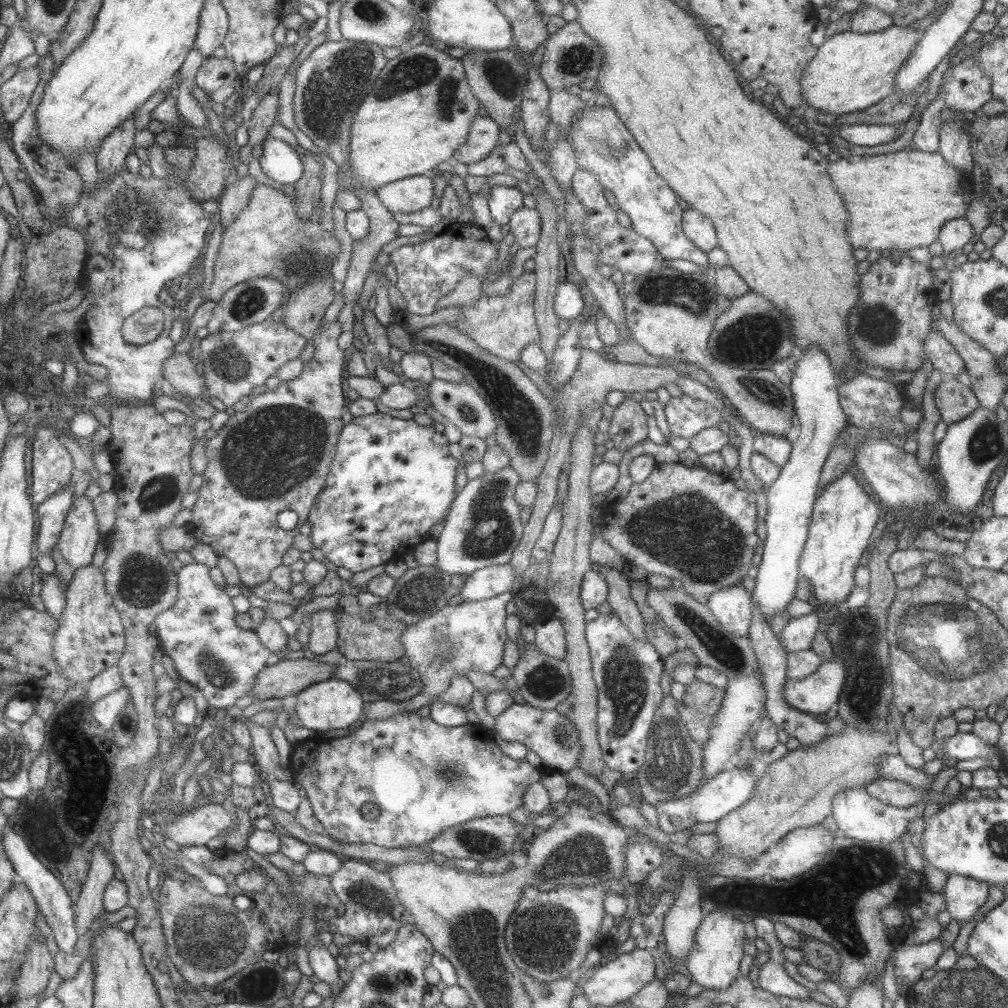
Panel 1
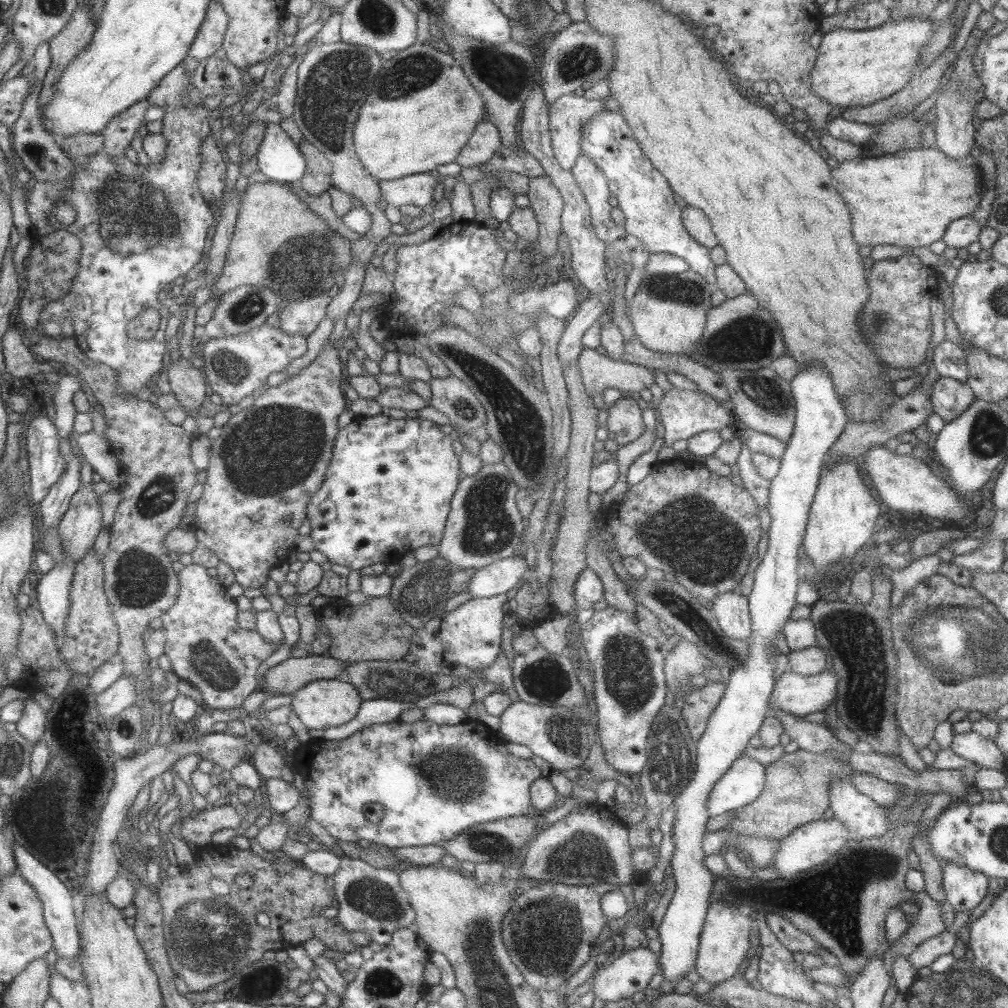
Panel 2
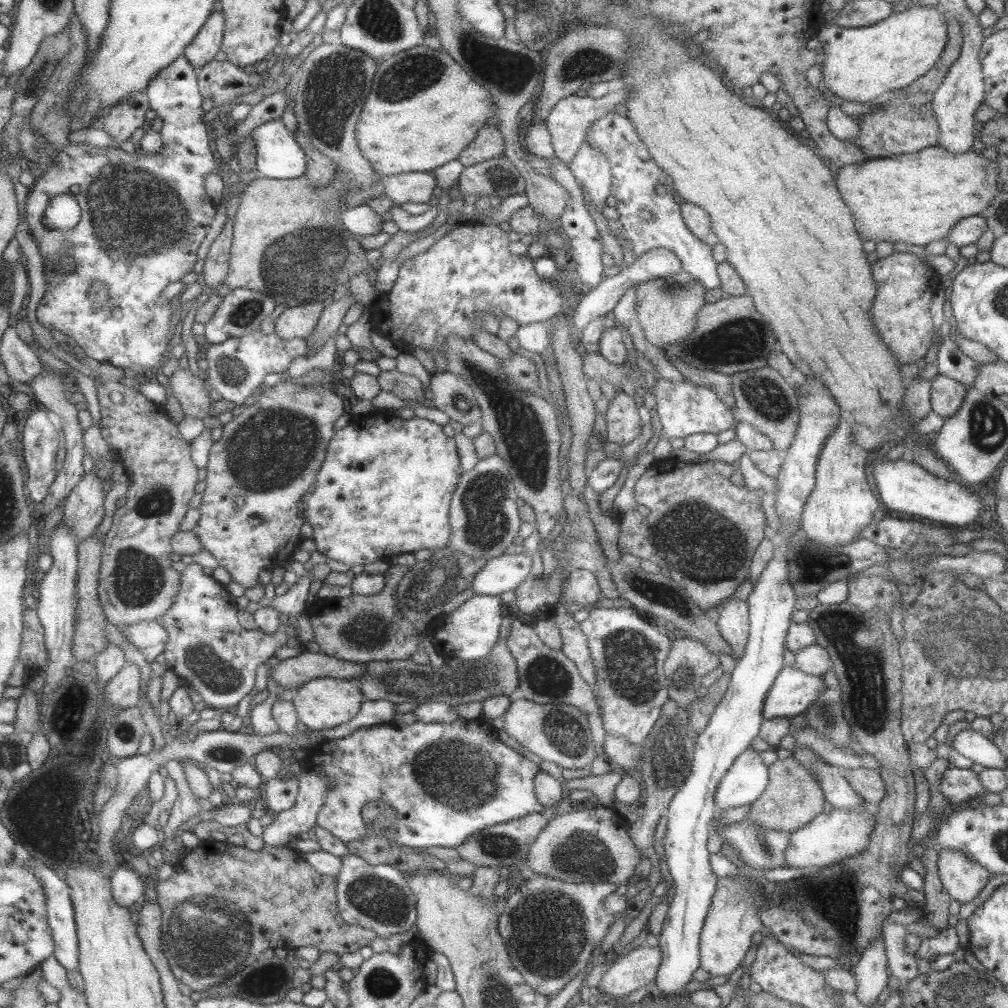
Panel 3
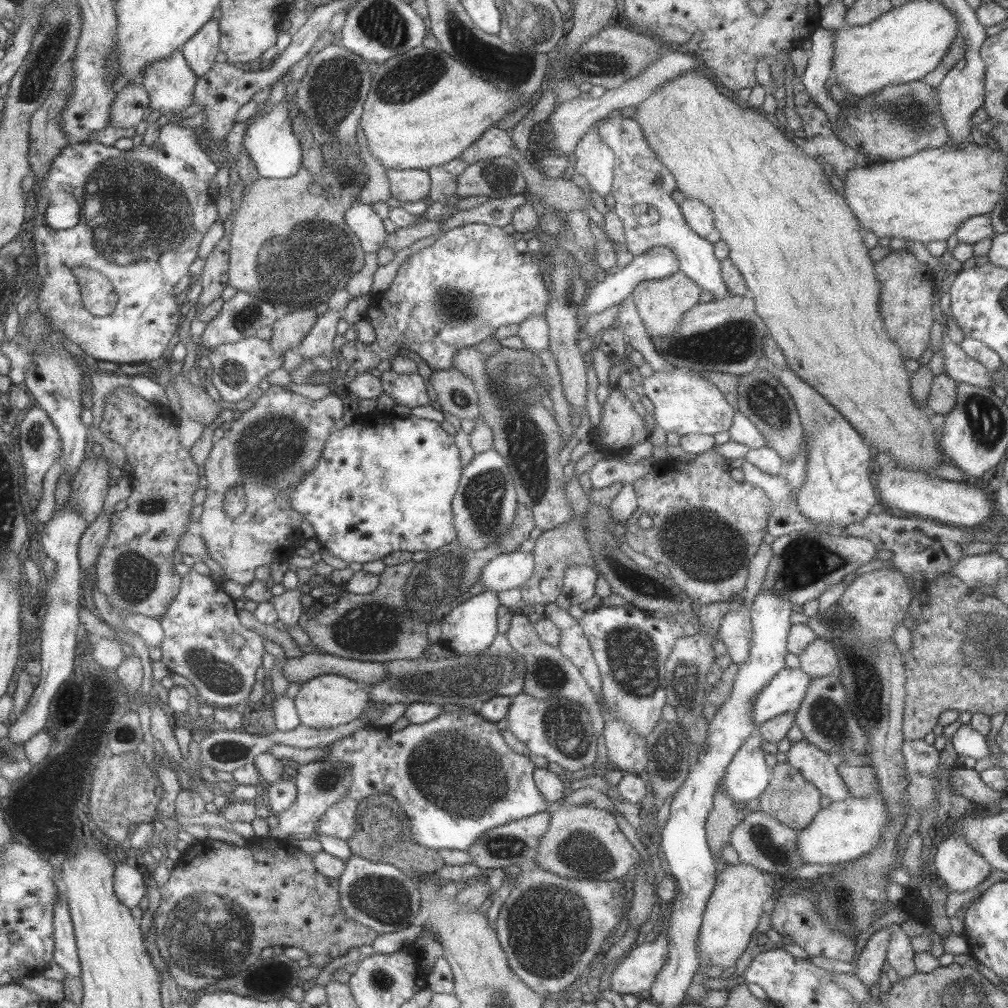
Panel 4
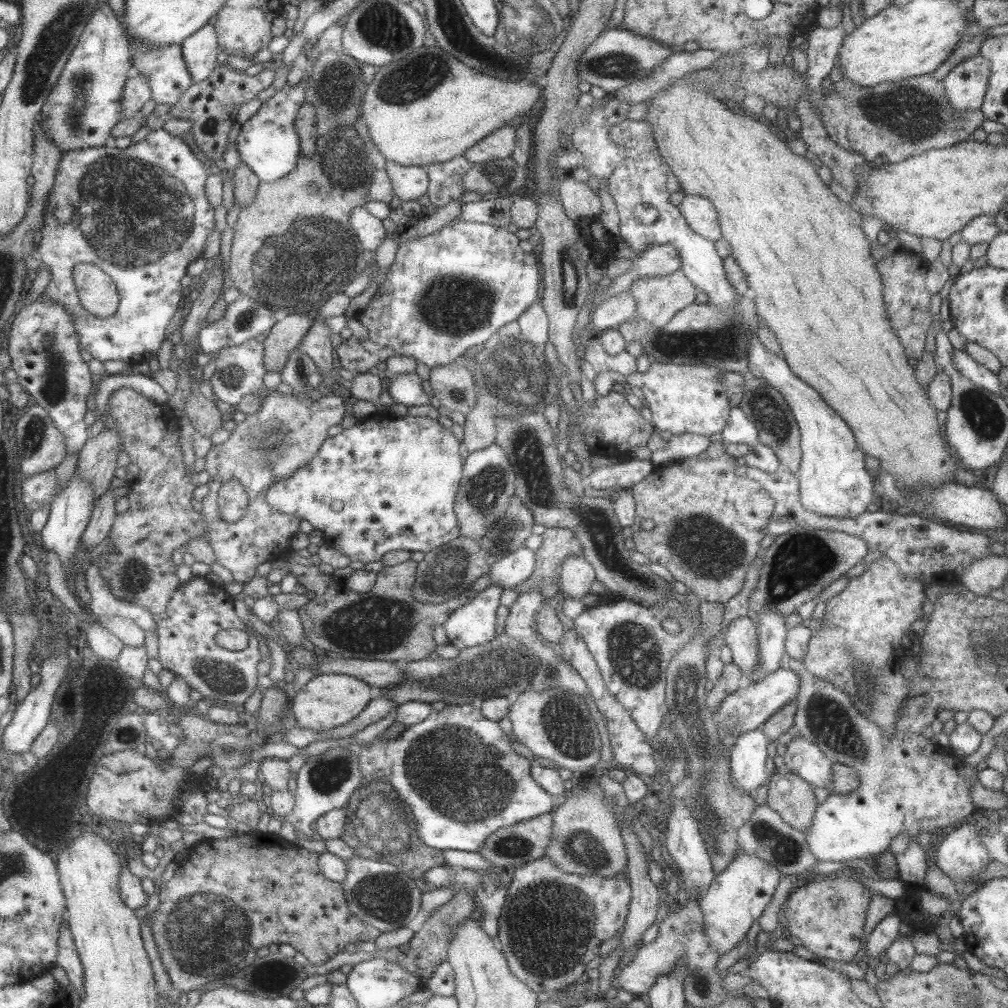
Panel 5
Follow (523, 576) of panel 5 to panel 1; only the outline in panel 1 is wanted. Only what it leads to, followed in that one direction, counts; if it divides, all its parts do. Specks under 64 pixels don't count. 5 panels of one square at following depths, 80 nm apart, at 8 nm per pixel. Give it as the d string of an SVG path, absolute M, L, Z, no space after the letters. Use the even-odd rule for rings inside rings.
M509 563L484 566L474 570L463 583L463 588L458 593L463 601L485 600L487 598L502 594L512 589L515 580L514 568Z

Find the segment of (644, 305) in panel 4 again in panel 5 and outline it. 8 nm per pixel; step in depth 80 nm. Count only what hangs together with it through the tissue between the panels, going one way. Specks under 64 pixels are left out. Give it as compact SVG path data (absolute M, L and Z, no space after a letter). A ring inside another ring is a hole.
M680 269L663 276L647 275L632 280L628 288L637 303L635 317L661 330L671 318L693 302L698 291Z

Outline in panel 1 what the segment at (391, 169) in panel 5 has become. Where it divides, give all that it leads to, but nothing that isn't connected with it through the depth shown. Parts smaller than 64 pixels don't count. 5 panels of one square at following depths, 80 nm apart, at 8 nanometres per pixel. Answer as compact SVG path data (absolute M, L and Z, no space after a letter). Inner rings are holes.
M429 175L410 176L376 188L377 196L390 212L422 211L433 198L433 182Z

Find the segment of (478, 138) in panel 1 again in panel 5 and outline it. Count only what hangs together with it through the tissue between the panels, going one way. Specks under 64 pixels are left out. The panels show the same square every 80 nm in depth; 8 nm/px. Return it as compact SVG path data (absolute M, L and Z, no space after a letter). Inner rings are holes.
M504 125L492 130L485 138L470 146L462 155L472 163L487 162L491 158L507 158L516 143L516 126Z

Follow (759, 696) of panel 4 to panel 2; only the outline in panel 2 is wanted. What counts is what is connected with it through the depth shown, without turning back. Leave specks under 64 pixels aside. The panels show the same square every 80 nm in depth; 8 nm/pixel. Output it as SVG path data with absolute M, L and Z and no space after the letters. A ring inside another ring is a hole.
M790 668L774 680L768 700L768 714L774 710L804 717L822 711L836 696L836 676L826 669L819 674L802 675Z

